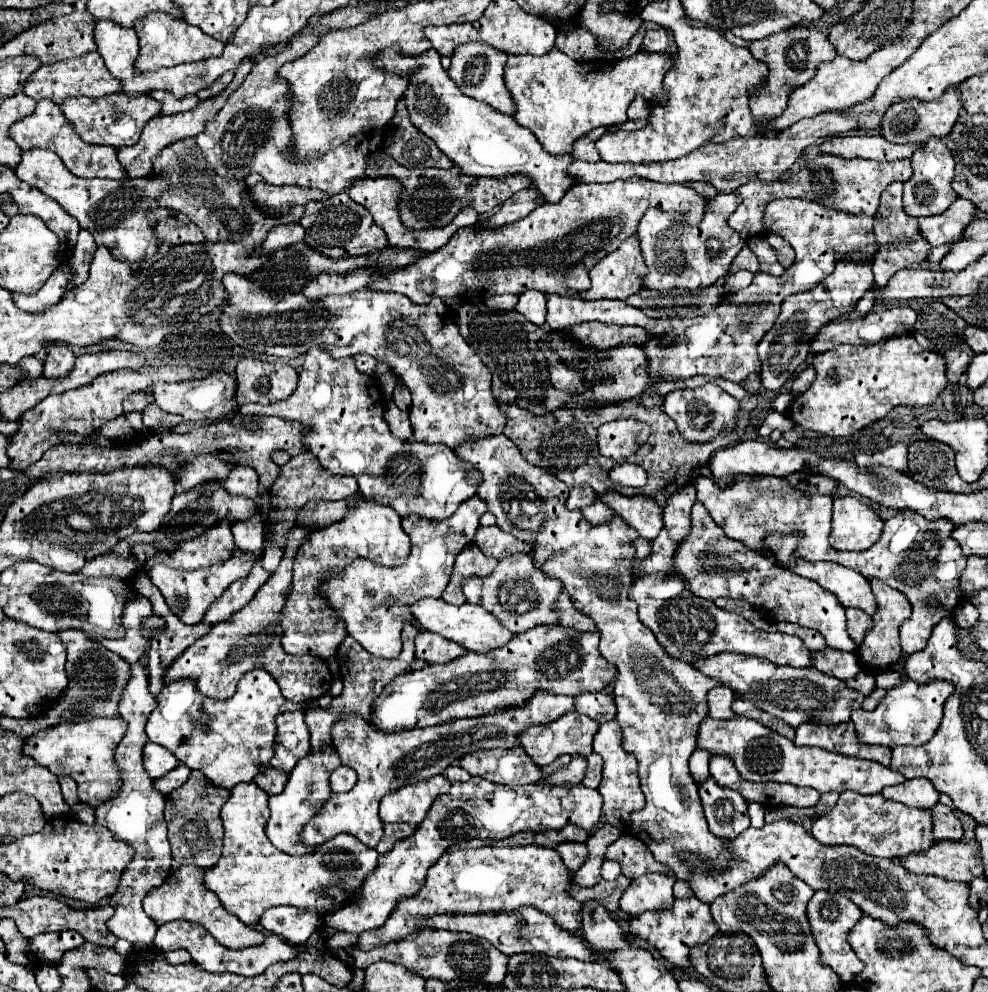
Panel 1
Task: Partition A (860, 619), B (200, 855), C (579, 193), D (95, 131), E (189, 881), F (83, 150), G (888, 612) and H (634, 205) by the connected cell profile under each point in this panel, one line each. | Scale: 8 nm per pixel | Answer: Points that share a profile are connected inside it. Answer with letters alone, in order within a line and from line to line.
A
B
C H
D
E
F
G

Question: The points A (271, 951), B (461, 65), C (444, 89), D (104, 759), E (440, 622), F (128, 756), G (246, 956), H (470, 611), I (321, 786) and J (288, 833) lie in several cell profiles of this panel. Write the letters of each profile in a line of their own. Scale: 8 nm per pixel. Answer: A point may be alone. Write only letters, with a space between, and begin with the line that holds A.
A G
B
C
D
E H
F
I J

